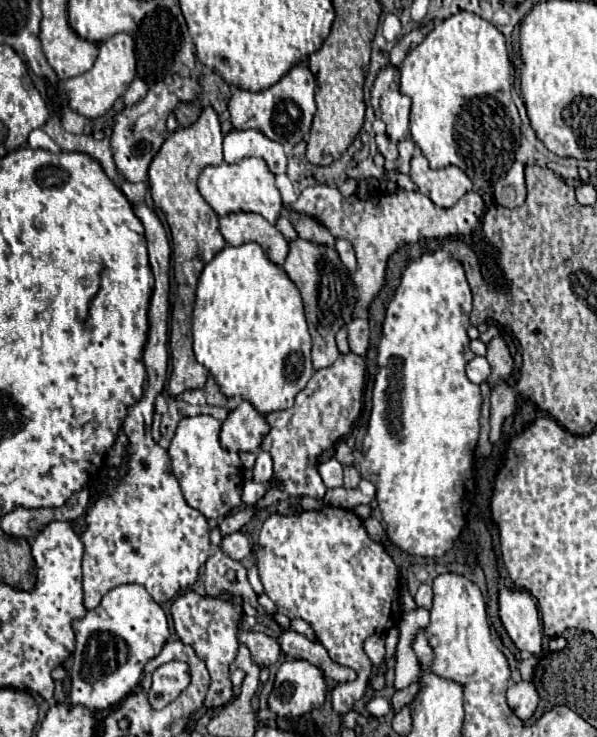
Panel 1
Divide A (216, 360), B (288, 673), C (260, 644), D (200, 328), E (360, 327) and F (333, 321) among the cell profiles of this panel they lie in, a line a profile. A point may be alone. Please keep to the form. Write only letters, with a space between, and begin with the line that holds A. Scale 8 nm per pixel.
A D
B
C
E
F

